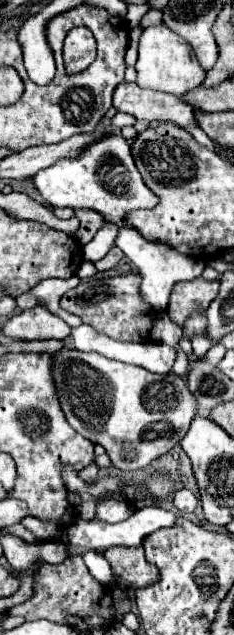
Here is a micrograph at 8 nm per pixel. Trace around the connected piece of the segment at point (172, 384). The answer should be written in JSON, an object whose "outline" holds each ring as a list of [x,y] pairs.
{"outline":[[[63,349],[61,353],[55,353],[53,377],[55,377],[59,403],[63,407],[69,425],[89,441],[103,445],[111,463],[121,471],[143,469],[153,459],[171,451],[187,435],[189,425],[197,415],[197,401],[183,377],[175,373],[171,373],[171,377],[157,375],[143,367],[113,361],[93,351],[83,353],[77,349]]]}

